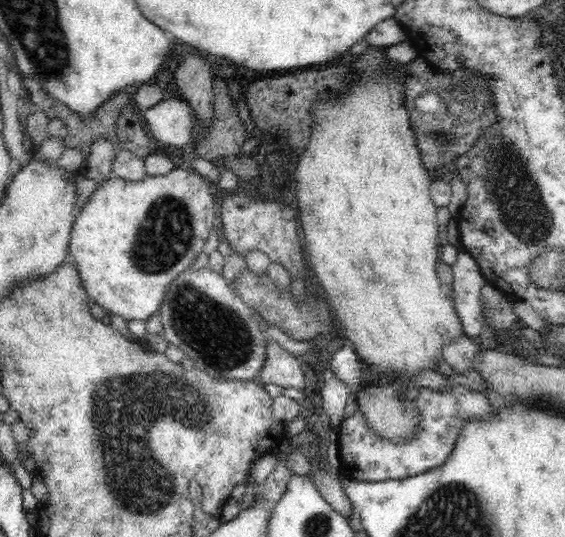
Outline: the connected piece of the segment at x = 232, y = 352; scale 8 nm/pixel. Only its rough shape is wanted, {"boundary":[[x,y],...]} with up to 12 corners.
{"boundary":[[209,269],[185,270],[162,336],[220,382],[259,380],[267,340]]}

